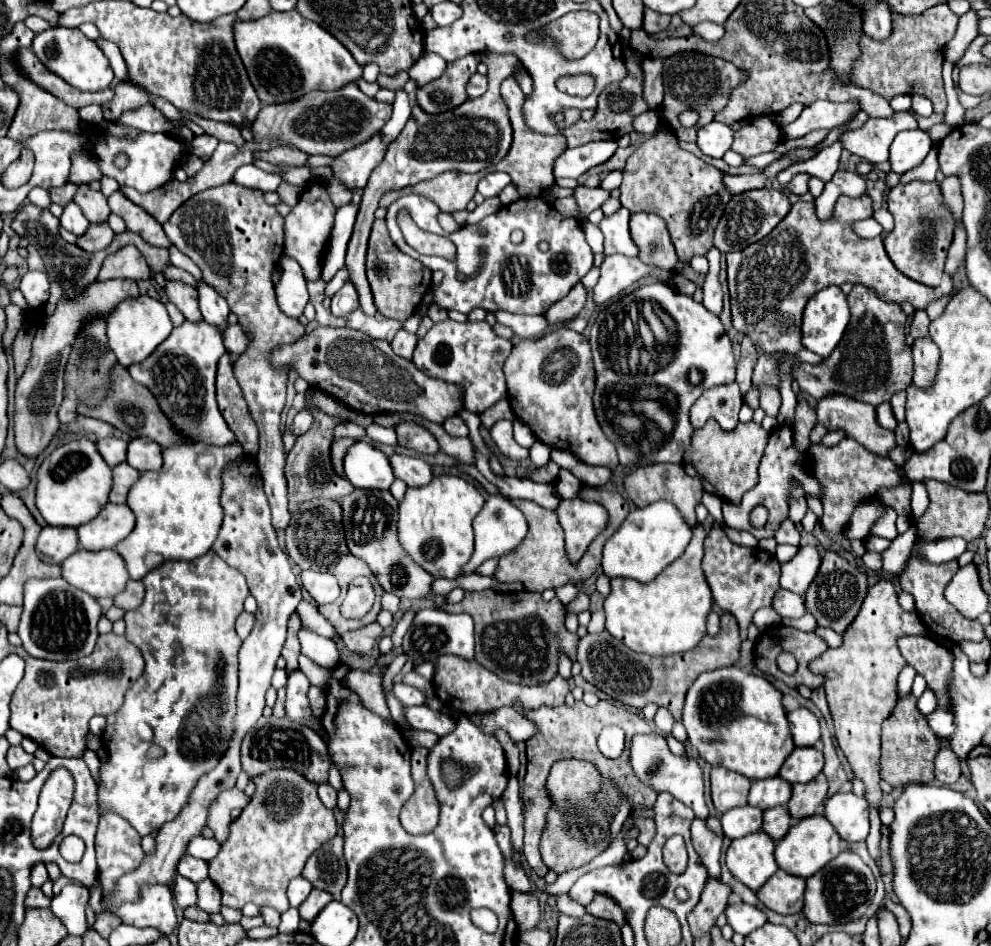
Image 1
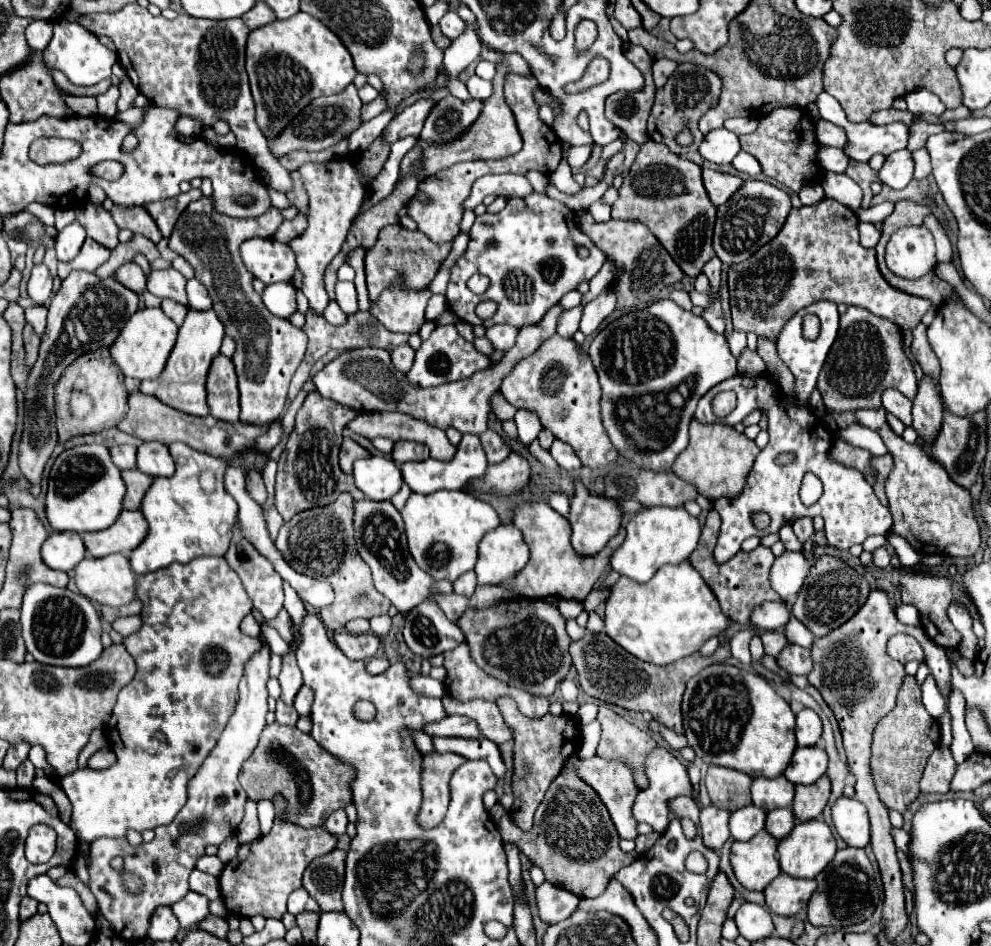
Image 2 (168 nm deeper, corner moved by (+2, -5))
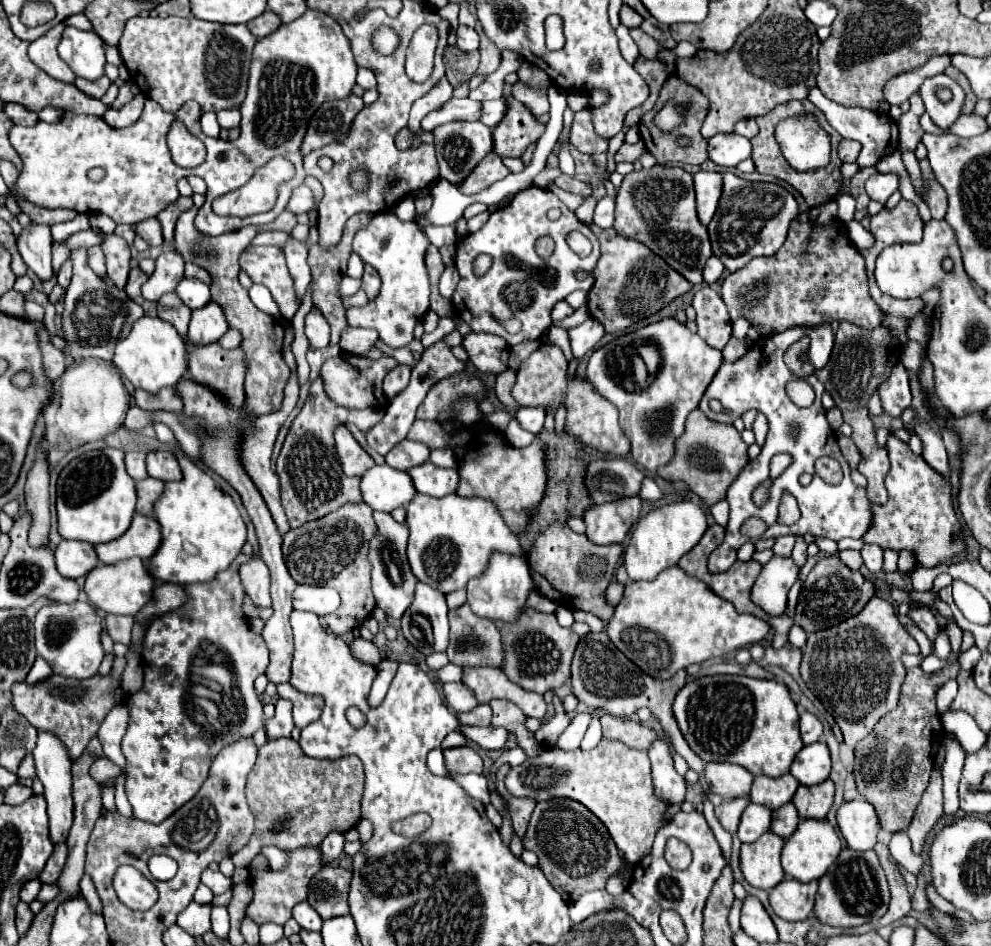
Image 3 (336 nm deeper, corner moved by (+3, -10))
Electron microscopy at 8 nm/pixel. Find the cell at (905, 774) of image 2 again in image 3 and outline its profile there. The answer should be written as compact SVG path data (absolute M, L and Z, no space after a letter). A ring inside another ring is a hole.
M951 660L951 664L935 674L927 674L921 668L909 668L907 678L901 688L901 698L895 710L885 714L877 726L855 746L855 782L859 794L871 802L877 810L883 830L889 834L907 830L909 822L913 820L917 802L929 784L929 776L933 770L935 750L919 752L917 740L923 734L933 734L933 748L943 738L943 724L939 720L935 708L935 690L945 684L947 680L956 679L959 674L959 664Z

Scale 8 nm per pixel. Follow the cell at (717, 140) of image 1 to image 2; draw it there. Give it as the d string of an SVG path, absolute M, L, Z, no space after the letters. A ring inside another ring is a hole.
M728 129L708 131L700 143L700 155L716 165L728 165L738 151L740 151L740 141Z

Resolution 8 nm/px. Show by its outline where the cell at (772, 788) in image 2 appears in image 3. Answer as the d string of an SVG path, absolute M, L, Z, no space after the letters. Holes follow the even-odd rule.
M785 774L785 776L779 776L779 778L757 776L753 780L751 800L755 804L763 804L771 810L777 810L779 806L791 802L797 788L799 788L799 782L791 774Z

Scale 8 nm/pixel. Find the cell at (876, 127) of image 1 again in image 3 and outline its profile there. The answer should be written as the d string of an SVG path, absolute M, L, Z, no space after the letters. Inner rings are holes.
M813 88L809 90L809 96L807 100L811 100L819 110L823 110L823 114L827 116L829 124L843 136L843 138L849 138L849 140L857 140L861 142L863 150L857 158L857 164L863 168L863 166L875 166L879 162L879 158L887 152L887 142L889 142L889 152L897 150L897 142L899 142L899 130L897 130L897 122L885 114L885 112L877 112L877 110L865 110L865 108L859 108L859 106L841 106L829 98L825 98L821 94L819 88Z

